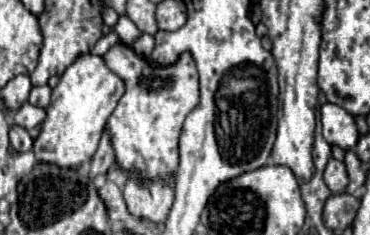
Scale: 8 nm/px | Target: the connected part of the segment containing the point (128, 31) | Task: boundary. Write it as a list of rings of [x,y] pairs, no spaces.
[[[120,16],[118,24],[114,26],[114,32],[120,36],[120,40],[122,40],[124,44],[132,44],[134,40],[138,40],[138,38],[142,36],[142,32],[136,28],[134,22],[130,22],[128,16]]]

